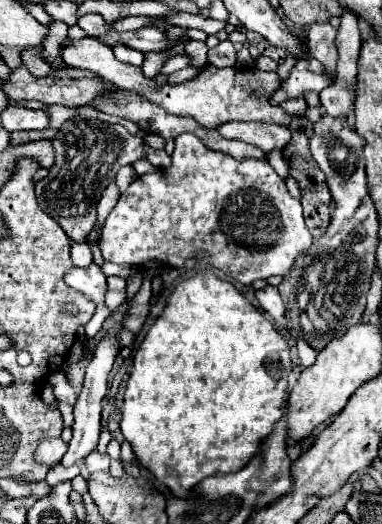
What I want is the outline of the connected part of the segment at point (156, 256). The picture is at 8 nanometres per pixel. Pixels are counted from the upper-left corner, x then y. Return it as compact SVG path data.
M183 133L175 139L175 153L171 167L161 175L161 171L135 177L129 189L119 197L111 215L107 217L99 249L105 261L119 265L147 265L153 261L169 263L173 267L183 267L185 259L199 249L209 253L207 261L221 269L231 279L251 285L257 279L267 279L271 275L285 275L295 257L311 247L311 233L305 227L301 201L295 199L285 181L275 173L275 169L265 159L233 159L219 151L207 149L195 135Z

